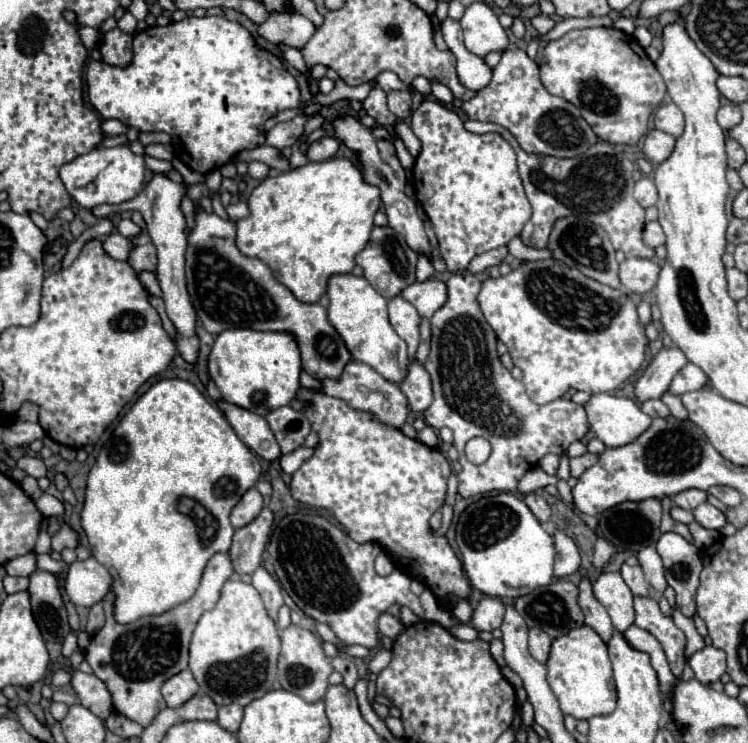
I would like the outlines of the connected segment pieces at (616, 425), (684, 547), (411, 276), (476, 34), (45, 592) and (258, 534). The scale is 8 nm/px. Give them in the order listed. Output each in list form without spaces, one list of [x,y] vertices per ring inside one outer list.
[[[610,393],[592,395],[584,409],[588,413],[590,429],[606,447],[632,443],[652,423],[652,417],[642,413],[636,401]]]
[[[664,533],[658,543],[656,551],[662,557],[666,569],[666,581],[676,591],[676,603],[686,617],[696,613],[696,589],[698,577],[702,571],[700,551],[694,543],[688,543],[678,533]]]
[[[374,227],[370,243],[356,255],[356,263],[364,269],[364,277],[376,291],[380,291],[384,299],[400,295],[402,289],[416,281],[416,259],[418,255],[408,247],[404,237],[400,237],[390,227]]]
[[[472,3],[470,7],[466,7],[460,25],[468,51],[478,57],[488,55],[490,51],[502,53],[508,45],[506,29],[498,23],[498,17],[486,3]]]
[[[34,571],[30,577],[28,595],[32,605],[32,615],[38,629],[48,643],[62,643],[70,633],[66,609],[56,585],[56,577],[46,571]]]
[[[264,507],[252,523],[236,529],[228,555],[238,575],[244,575],[244,573],[252,575],[262,565],[262,553],[270,539],[272,519],[274,519],[272,511]]]

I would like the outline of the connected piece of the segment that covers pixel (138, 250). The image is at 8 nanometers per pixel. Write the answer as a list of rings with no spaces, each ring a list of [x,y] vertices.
[[[134,213],[132,215],[132,221],[142,229],[140,235],[136,239],[130,239],[132,241],[132,251],[130,251],[130,257],[128,257],[128,263],[130,267],[136,271],[136,273],[142,273],[142,271],[150,271],[150,273],[156,273],[156,247],[152,243],[152,239],[148,237],[148,229],[146,229],[146,223],[142,219],[140,213]]]

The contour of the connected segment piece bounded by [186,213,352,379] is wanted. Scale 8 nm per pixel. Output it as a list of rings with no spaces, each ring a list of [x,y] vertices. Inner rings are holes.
[[[196,213],[196,227],[188,235],[186,281],[192,305],[206,331],[218,335],[232,327],[250,327],[256,331],[286,331],[294,335],[302,353],[302,369],[316,379],[340,377],[344,365],[352,359],[344,341],[332,329],[326,309],[320,303],[302,303],[292,291],[274,279],[270,267],[240,253],[236,247],[236,225],[220,219],[216,213]]]

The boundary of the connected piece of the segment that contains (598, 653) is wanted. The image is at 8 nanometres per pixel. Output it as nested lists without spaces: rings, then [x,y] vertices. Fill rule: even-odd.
[[[584,625],[554,639],[546,665],[548,685],[558,697],[564,715],[572,715],[574,719],[590,719],[596,715],[608,715],[616,709],[616,685],[612,677],[608,647],[594,629]]]

